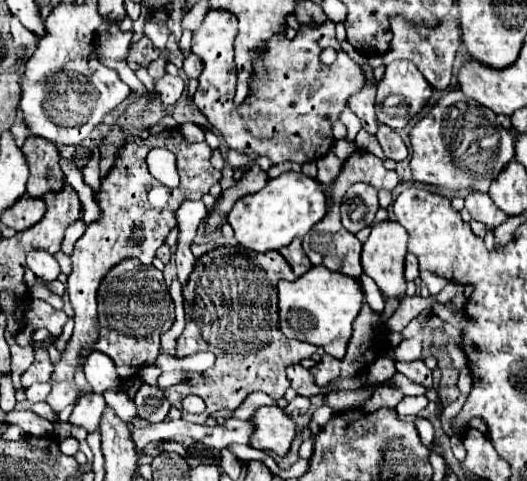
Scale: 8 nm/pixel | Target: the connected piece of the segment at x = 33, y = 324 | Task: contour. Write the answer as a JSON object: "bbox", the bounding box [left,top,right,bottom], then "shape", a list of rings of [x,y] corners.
{"bbox":[26,300,68,338],"shape":[[[32,300],[28,312],[26,312],[26,324],[32,330],[38,328],[46,328],[50,332],[52,338],[58,338],[62,334],[62,328],[66,324],[68,316],[64,312],[54,310],[50,304],[46,304],[44,300]]]}

